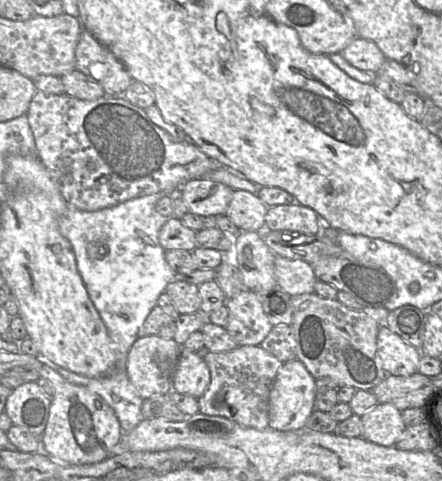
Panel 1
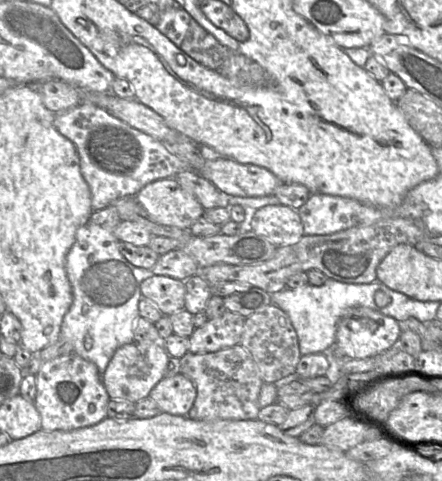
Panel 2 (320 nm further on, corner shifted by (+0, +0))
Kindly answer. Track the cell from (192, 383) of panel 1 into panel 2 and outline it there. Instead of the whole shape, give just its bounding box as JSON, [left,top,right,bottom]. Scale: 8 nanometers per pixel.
[149,374,197,416]

